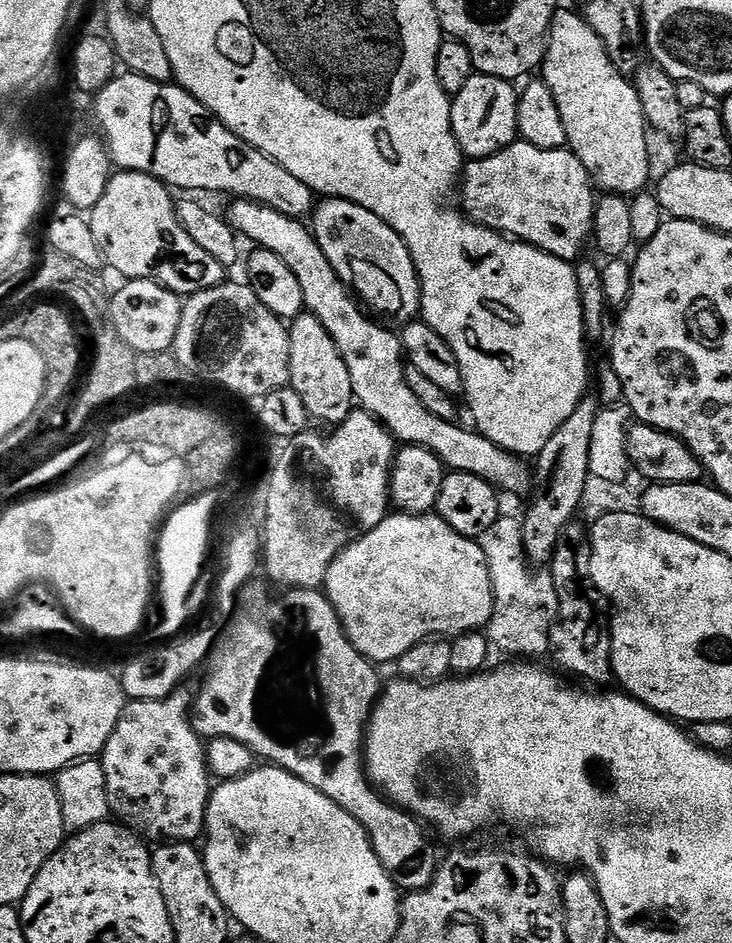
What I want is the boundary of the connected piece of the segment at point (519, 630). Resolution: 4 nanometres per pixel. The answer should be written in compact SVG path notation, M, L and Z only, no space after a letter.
M500 517L486 534L478 538L490 570L495 610L488 623L489 643L502 652L523 652L530 660L541 659L551 649L551 630L558 612L558 594L550 574L531 576L531 567L522 542L523 523Z

